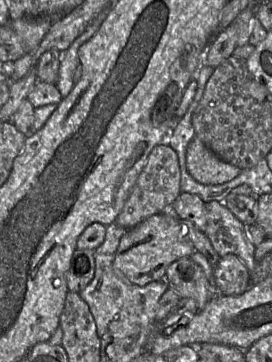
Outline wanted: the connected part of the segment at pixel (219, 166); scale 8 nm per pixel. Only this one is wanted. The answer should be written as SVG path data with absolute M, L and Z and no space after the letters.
M197 136L187 147L186 167L189 174L204 185L226 183L236 178L242 171L218 157Z

